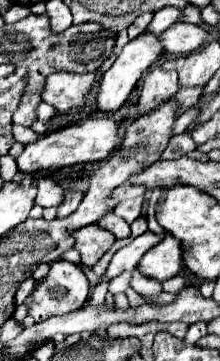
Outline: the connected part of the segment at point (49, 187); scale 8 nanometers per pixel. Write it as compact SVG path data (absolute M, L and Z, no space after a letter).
M41 177L37 181L37 199L35 199L37 205L59 207L59 203L63 203L63 195L65 195L65 189L57 185L51 177Z

